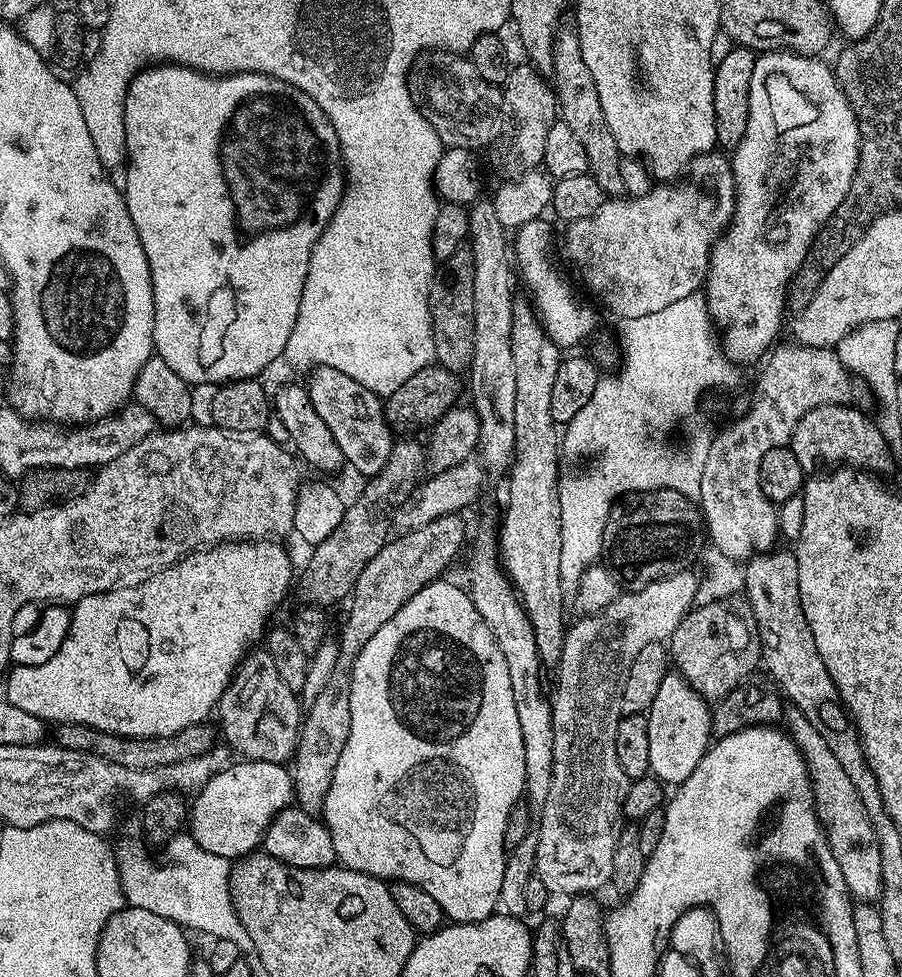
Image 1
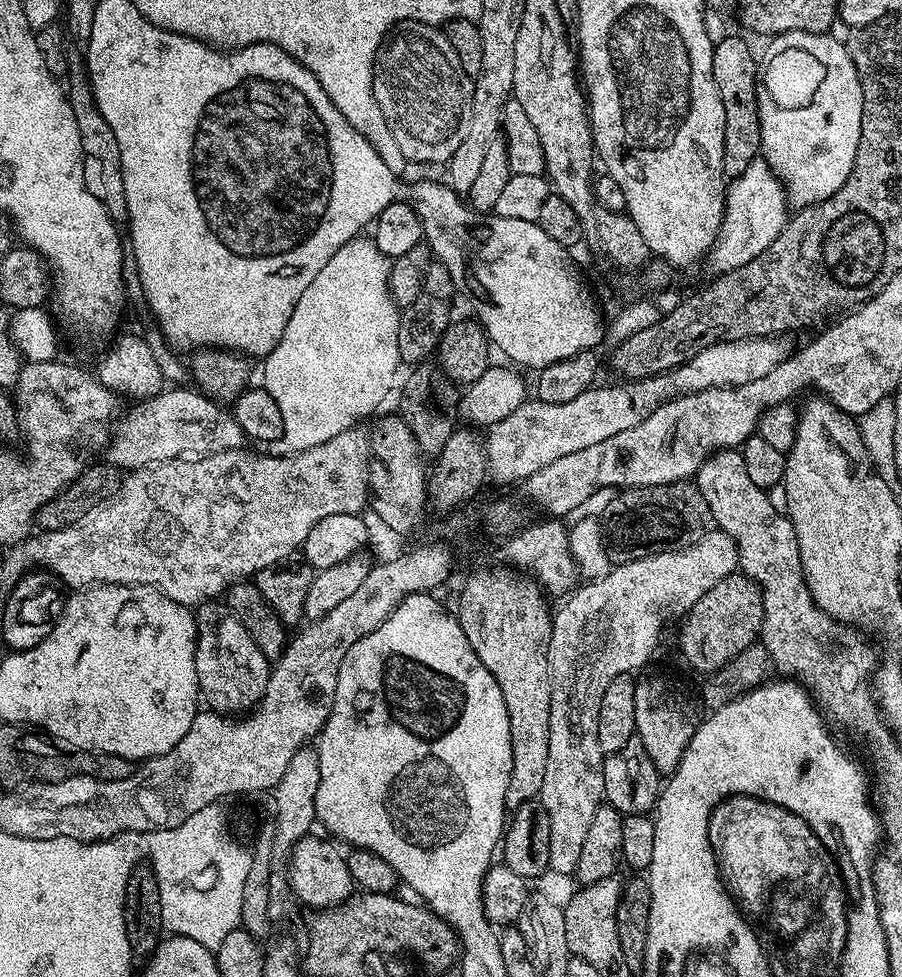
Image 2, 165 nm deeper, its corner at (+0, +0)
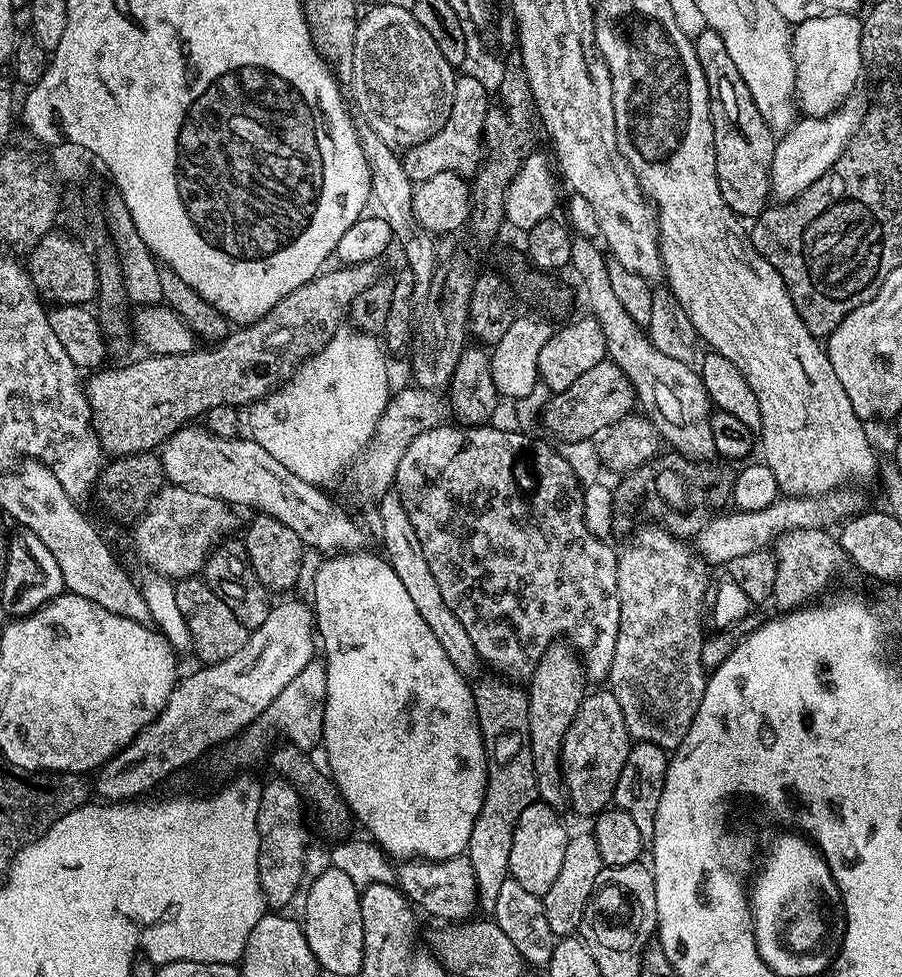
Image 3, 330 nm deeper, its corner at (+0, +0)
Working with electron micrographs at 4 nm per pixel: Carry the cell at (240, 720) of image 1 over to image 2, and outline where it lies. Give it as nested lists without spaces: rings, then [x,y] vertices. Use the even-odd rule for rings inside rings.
[[[205,602],[194,612],[200,694],[203,703],[213,712],[244,714],[255,709],[264,696],[270,661],[258,650],[241,620],[223,603],[216,603],[220,602]]]

